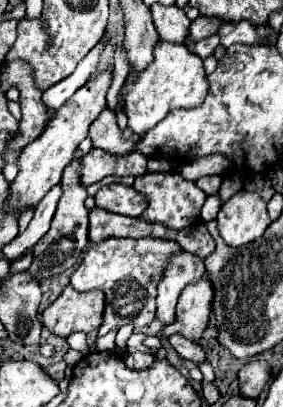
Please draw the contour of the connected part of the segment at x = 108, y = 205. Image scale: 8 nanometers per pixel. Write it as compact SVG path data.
M109 184L103 186L95 194L95 204L99 208L105 208L107 212L123 214L123 216L139 216L143 208L147 208L147 200L139 196L133 188L123 186L123 184Z

